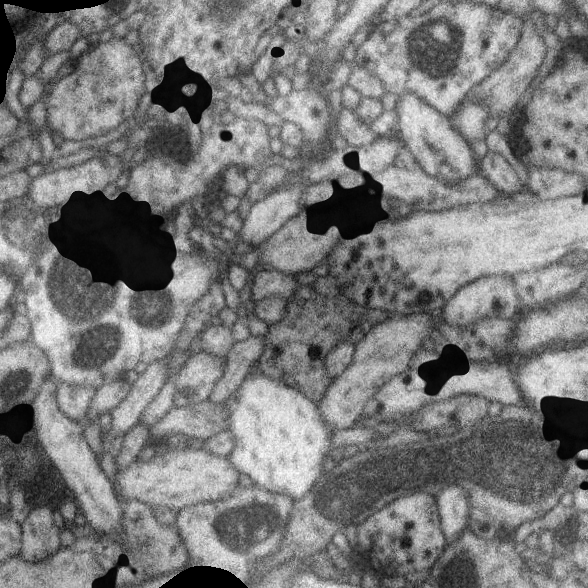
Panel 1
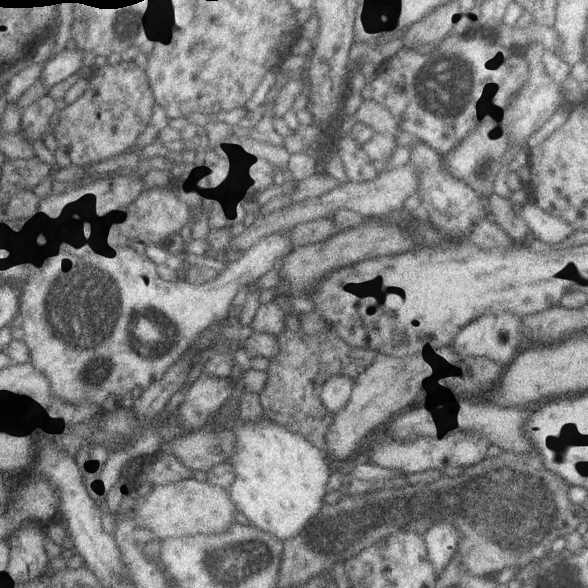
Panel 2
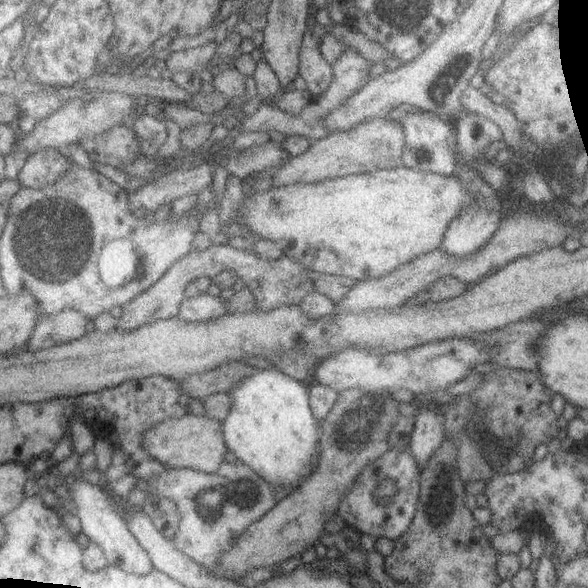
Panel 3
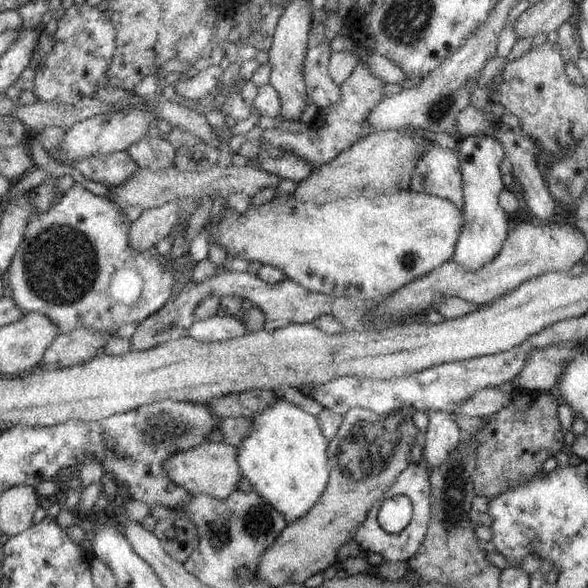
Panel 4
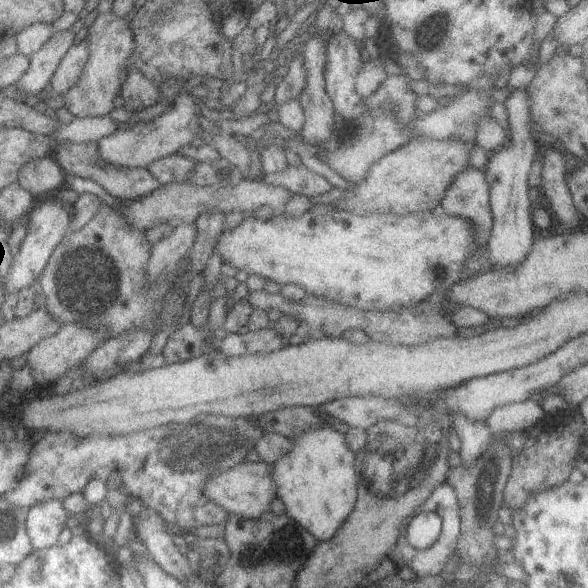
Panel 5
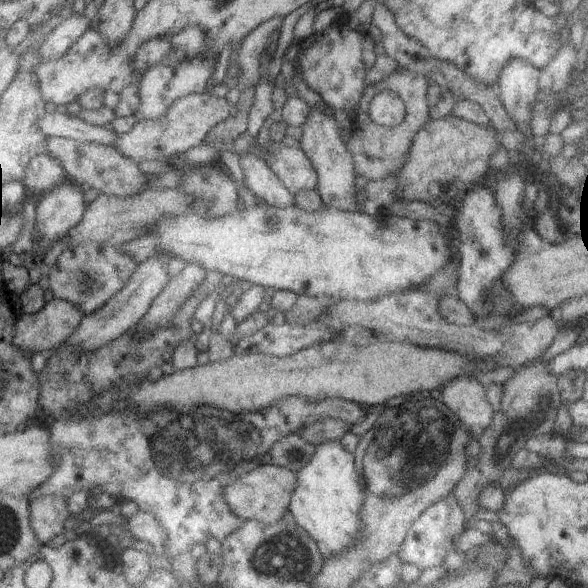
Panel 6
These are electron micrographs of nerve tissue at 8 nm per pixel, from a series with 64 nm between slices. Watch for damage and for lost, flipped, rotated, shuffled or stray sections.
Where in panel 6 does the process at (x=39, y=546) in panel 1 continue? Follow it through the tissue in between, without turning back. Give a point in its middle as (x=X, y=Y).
(x=47, y=514)

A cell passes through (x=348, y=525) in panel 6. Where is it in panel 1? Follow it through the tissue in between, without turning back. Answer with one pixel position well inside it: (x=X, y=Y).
(x=280, y=440)

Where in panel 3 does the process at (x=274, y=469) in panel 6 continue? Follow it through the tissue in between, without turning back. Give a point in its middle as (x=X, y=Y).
(x=191, y=442)

